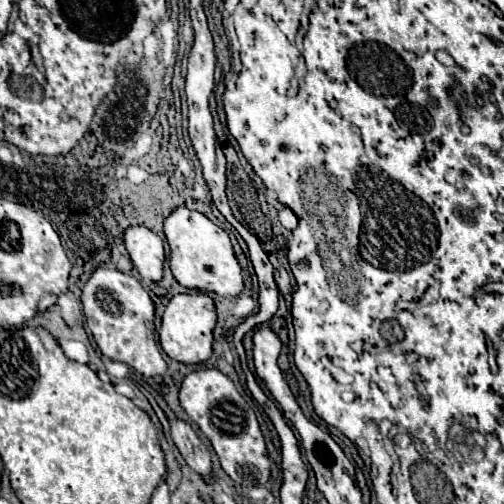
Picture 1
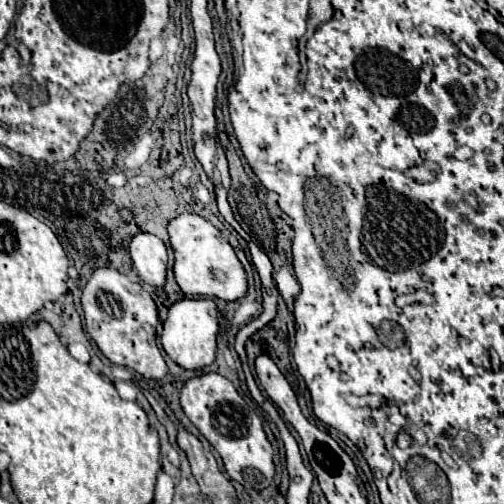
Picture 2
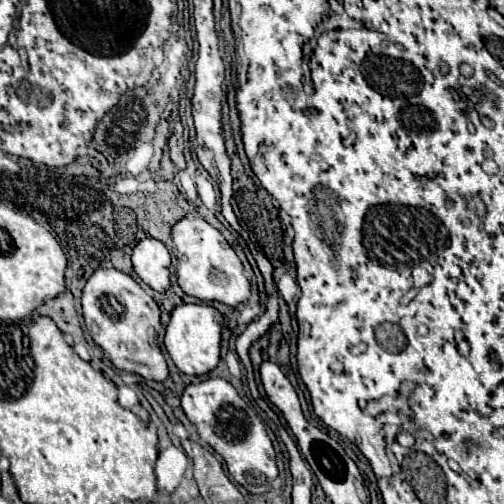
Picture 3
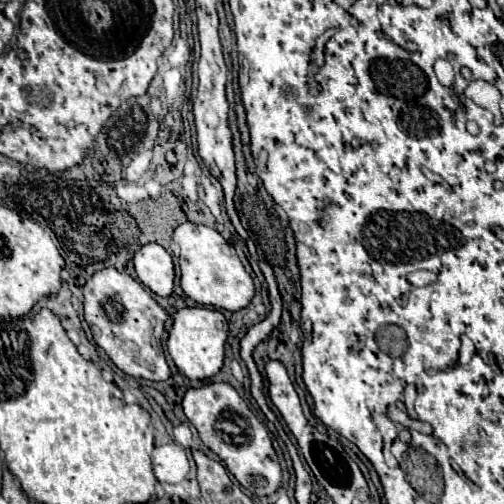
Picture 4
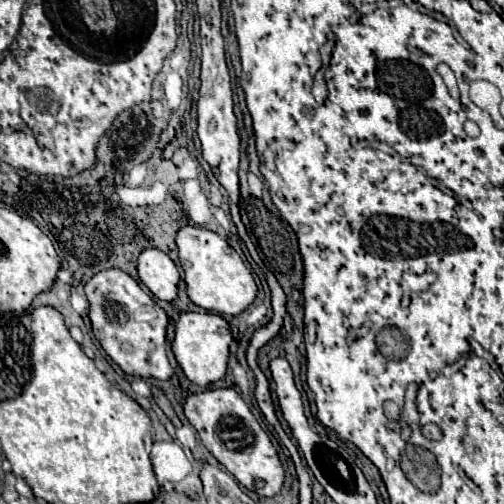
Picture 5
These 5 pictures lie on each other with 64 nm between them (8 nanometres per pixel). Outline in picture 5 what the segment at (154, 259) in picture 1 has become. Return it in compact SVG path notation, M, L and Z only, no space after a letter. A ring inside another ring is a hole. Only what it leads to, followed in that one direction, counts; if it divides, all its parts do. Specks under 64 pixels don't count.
M146 248L138 256L138 274L148 290L166 302L176 298L176 286L180 274L170 256L158 248Z

